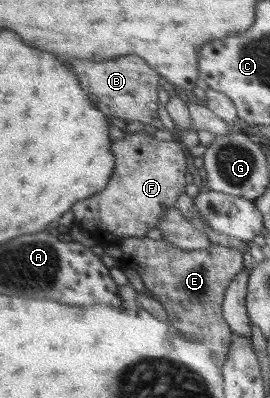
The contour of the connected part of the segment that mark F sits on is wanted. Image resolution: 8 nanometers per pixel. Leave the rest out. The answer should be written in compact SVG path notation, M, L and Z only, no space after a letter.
M147 132L125 135L111 146L115 171L107 187L87 200L73 204L74 221L84 229L104 230L122 239L143 237L156 226L164 211L174 205L185 191L184 175L189 167L188 148L176 138L158 141Z

